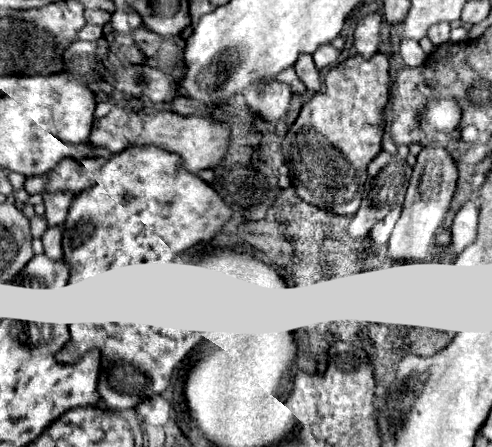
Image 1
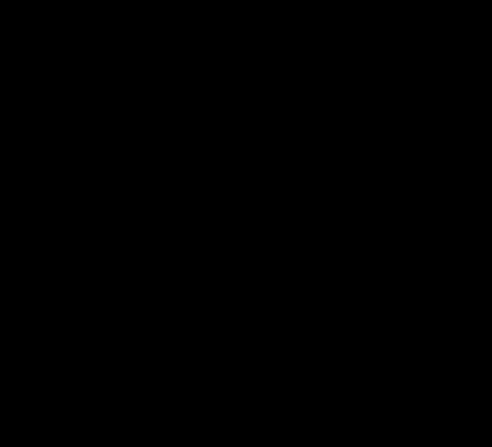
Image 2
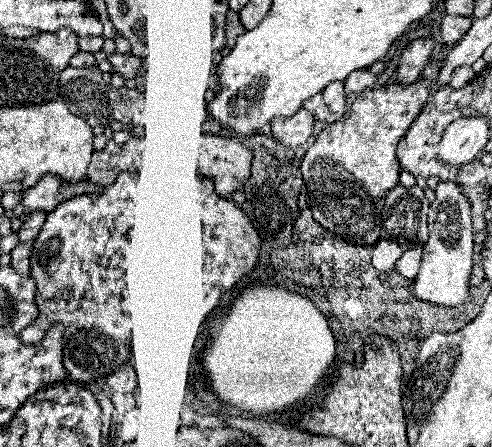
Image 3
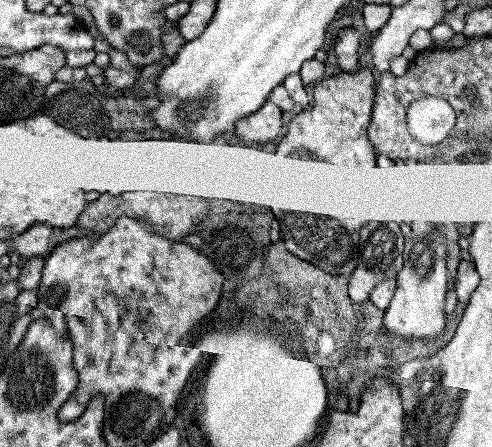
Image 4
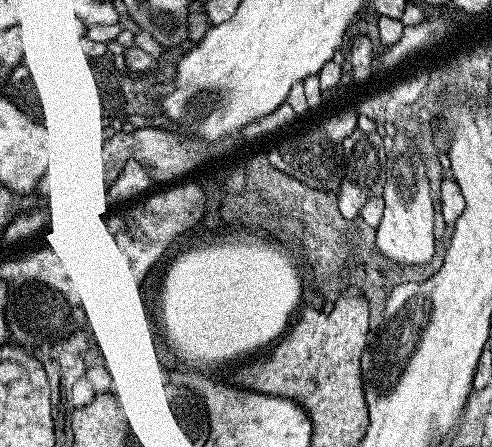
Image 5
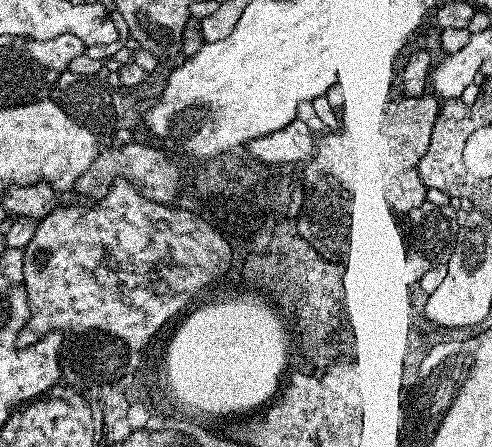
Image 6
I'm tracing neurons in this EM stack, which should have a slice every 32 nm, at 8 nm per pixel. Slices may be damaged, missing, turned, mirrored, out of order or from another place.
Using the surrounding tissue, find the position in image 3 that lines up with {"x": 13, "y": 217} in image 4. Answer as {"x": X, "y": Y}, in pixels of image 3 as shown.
{"x": 27, "y": 166}

